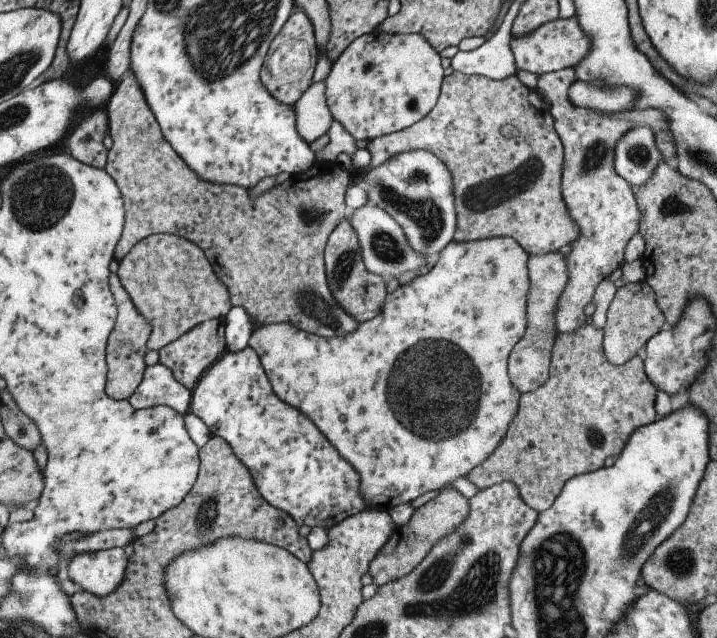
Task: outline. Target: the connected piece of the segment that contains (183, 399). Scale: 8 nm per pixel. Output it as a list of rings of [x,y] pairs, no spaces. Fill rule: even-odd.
[[[158,362],[146,367],[142,382],[129,401],[135,409],[166,405],[183,415],[190,408],[191,398],[191,390],[180,384],[167,366]]]

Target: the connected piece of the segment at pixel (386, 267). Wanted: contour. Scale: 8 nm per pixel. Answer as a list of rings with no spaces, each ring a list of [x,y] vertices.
[[[372,204],[361,206],[353,212],[351,218],[348,220],[351,222],[354,232],[358,237],[365,267],[371,273],[380,275],[386,282],[393,276],[398,278],[401,274],[404,274],[404,272],[408,272],[408,270],[416,270],[427,262],[426,257],[417,253],[407,243],[406,235],[404,234],[402,227],[394,220],[394,217],[390,216],[389,212],[382,210],[379,206],[374,206]]]

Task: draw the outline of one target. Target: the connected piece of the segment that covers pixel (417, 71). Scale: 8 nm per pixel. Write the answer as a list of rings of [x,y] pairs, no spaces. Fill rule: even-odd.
[[[368,33],[367,35],[359,36],[339,57],[332,62],[331,71],[325,78],[325,95],[326,104],[330,109],[334,121],[338,121],[354,138],[357,142],[371,141],[381,136],[389,135],[390,133],[401,131],[410,125],[416,124],[428,114],[440,96],[442,81],[444,80],[444,68],[441,63],[442,56],[439,55],[435,48],[430,46],[430,43],[418,33],[410,33],[407,35],[380,33]]]

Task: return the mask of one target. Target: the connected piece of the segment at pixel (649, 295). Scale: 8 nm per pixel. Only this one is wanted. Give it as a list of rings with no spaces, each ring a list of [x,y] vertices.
[[[644,282],[626,283],[617,289],[607,310],[607,321],[603,326],[603,349],[606,358],[620,366],[638,354],[638,350],[662,328],[666,327],[665,316],[662,314],[650,285]]]

